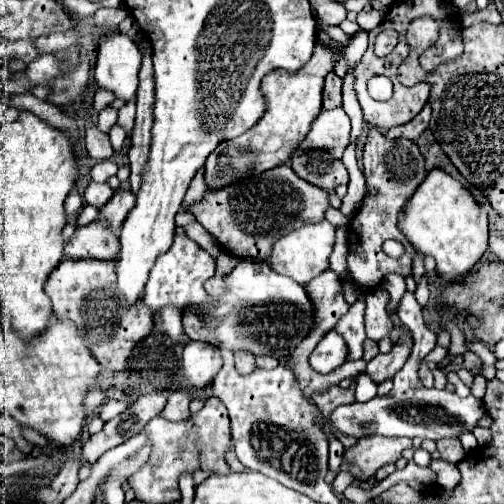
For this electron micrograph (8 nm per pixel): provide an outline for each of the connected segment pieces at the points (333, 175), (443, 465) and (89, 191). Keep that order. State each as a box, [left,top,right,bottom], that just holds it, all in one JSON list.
[[290,150,348,190],[430,460,461,490],[84,182,112,208]]

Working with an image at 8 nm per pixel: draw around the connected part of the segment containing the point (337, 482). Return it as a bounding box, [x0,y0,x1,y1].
[331,471,355,493]

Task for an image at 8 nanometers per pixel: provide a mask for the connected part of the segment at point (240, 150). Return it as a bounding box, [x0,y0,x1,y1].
[204,42,334,190]

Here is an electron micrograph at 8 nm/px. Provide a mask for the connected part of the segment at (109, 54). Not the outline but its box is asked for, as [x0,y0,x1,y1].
[94,32,140,102]

